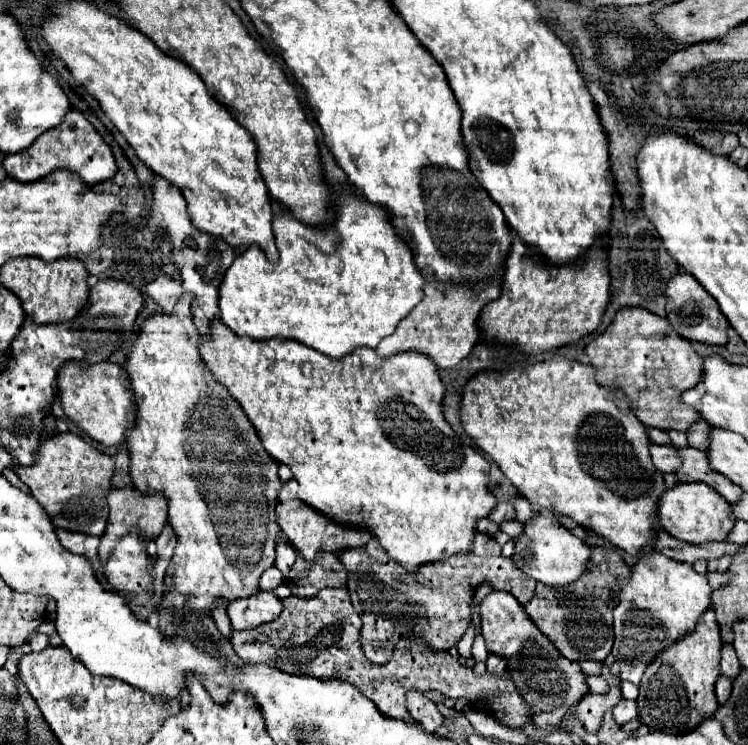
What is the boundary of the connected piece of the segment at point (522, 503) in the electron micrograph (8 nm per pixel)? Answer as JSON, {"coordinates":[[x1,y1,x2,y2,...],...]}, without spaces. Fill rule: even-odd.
{"coordinates":[[516,496,516,498,510,500,510,504,516,508,516,514,518,514,516,518,518,518,518,522,526,524,526,522,530,522,530,520,534,518,534,508,532,508,532,504,530,504,526,498]]}

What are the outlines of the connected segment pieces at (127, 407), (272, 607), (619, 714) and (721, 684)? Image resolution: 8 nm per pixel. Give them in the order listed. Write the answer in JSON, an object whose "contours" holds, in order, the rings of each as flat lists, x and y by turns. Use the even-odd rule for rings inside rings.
{"contours":[[[112,362,64,364,58,374,58,396,66,416,92,440,104,446,122,444,126,440,128,428,132,428,132,422,136,420,136,402,134,390,130,388,130,378,124,368]],[[258,592,246,600,228,604,228,616,234,630,248,630,272,622,282,612,282,600,274,592]],[[622,698,614,708,612,708,612,712,614,712,614,720,620,724,620,726,624,726,626,722,630,722,630,720,638,720,640,716,638,716,638,710,636,710,636,702,634,700,626,700,626,698]],[[720,676,718,682,716,682,716,696,718,696,718,702,724,704,724,702,730,698,730,692,732,692,732,680,726,678,726,676]]]}

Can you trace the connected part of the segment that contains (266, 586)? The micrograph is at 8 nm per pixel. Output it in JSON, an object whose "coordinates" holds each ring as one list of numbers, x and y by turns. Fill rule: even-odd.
{"coordinates":[[274,566,268,568,262,578,260,578,260,590,274,590,276,586,280,586,284,580,282,580,282,574,280,570,276,570]]}

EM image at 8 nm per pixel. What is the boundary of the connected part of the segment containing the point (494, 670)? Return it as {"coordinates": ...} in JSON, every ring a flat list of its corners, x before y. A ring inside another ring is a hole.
{"coordinates":[[490,654,490,656,488,656,488,662,486,662,486,668,488,668,490,674,498,674,498,676,500,676,500,674,506,672,506,660,500,658,500,656]]}

